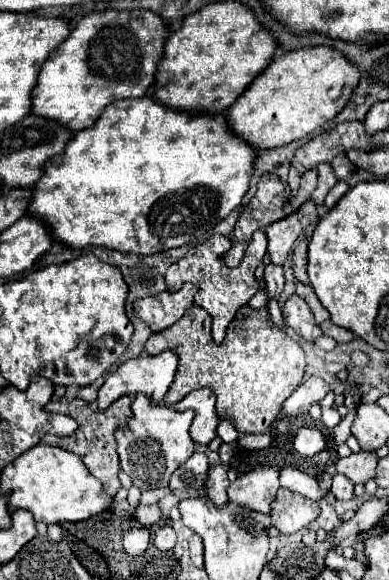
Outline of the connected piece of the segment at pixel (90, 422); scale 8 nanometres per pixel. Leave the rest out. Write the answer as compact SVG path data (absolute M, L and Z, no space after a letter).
M118 400L114 404L110 404L108 410L104 412L80 412L78 418L78 430L66 438L56 438L56 446L74 452L76 456L82 458L82 462L86 464L86 468L90 470L90 474L94 478L98 478L104 486L104 492L108 496L114 496L120 488L120 480L118 480L118 454L116 454L116 440L114 440L114 432L120 428L126 428L126 422L130 418L130 400Z

